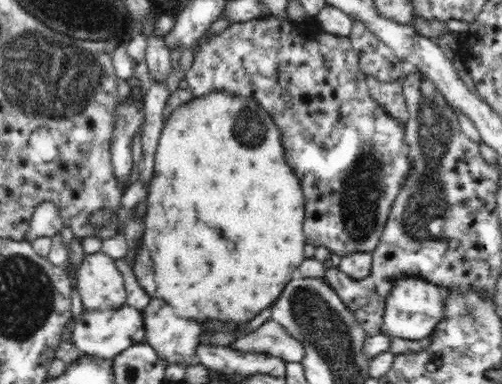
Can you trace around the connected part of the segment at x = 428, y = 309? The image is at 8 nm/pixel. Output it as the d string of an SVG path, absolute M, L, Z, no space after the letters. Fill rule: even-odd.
M420 276L398 278L394 281L392 289L385 299L381 333L412 341L429 336L435 325L442 319L445 304L444 292L444 289Z

